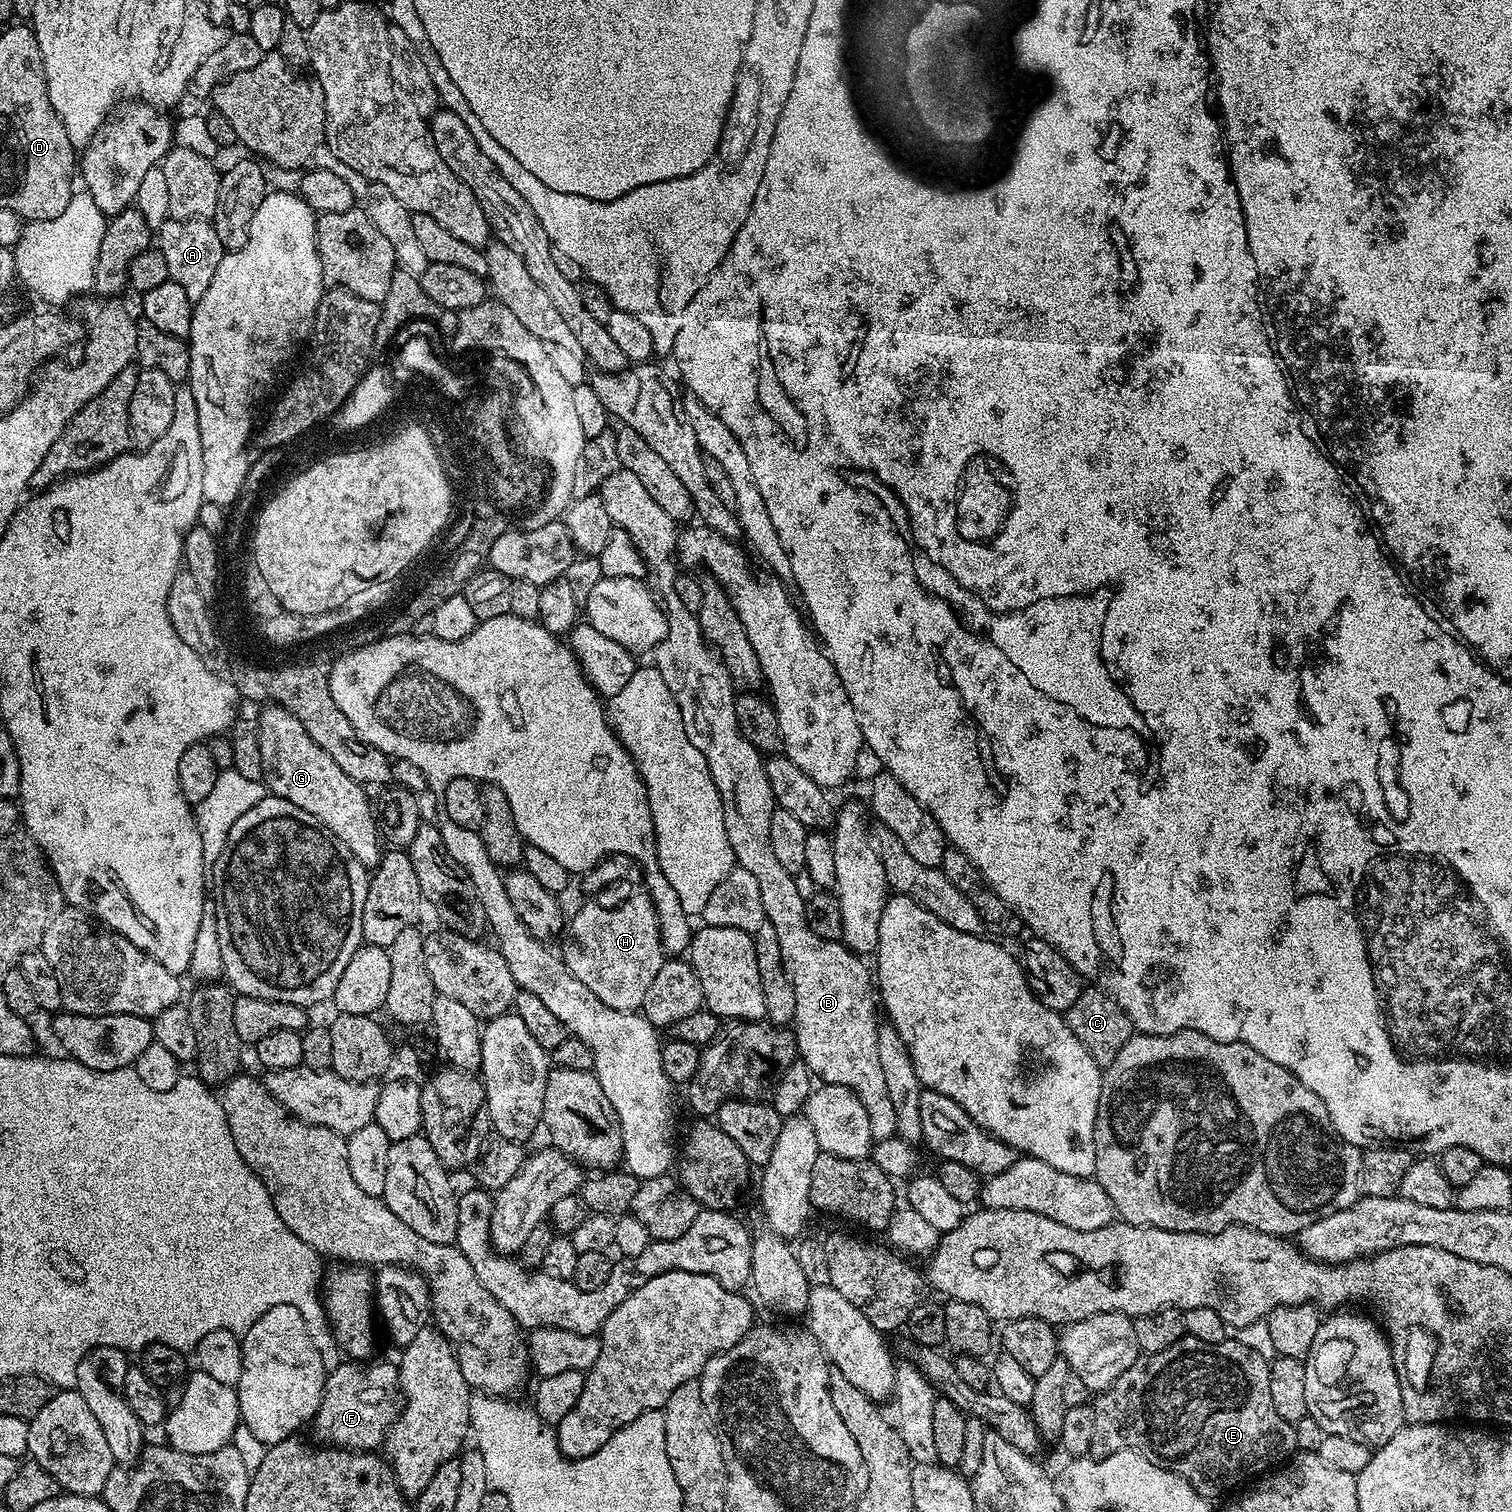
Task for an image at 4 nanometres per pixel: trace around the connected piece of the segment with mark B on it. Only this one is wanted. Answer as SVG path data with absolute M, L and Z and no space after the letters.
M625 468L610 474L610 478L600 484L598 494L602 502L606 502L606 514L610 514L613 525L630 534L630 542L634 542L645 562L650 587L664 609L664 617L668 619L666 634L654 649L654 666L662 674L662 682L670 686L674 702L678 702L682 726L686 726L686 738L698 746L706 758L706 766L710 766L710 778L714 778L714 786L718 786L718 794L722 798L730 850L734 850L737 865L754 874L758 891L762 894L765 921L772 924L778 934L784 969L794 986L794 1031L799 1059L803 1060L813 1077L823 1083L846 1086L858 1094L870 1118L873 1141L890 1138L896 1135L898 1117L894 1114L886 1074L878 1058L880 1024L876 1020L878 996L874 991L873 973L869 965L867 968L865 961L840 940L818 938L818 934L806 926L805 901L798 894L794 875L778 863L778 857L770 846L770 818L778 805L770 790L770 780L766 778L765 757L753 744L746 742L738 726L737 693L730 674L720 657L704 641L695 615L682 606L676 593L677 521L672 520L670 514L654 502L654 498L650 498L646 486L642 486L637 476Z

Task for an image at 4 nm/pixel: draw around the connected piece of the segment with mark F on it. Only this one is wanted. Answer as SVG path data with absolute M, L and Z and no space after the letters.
M342 1362L337 1368L331 1369L324 1378L324 1393L322 1394L322 1402L319 1410L316 1411L314 1419L311 1421L310 1428L316 1431L316 1436L321 1445L331 1446L333 1448L346 1448L350 1452L368 1452L381 1447L384 1435L388 1433L388 1429L392 1427L392 1421L398 1415L398 1397L400 1391L400 1369L395 1363L392 1364L372 1364L373 1362Z

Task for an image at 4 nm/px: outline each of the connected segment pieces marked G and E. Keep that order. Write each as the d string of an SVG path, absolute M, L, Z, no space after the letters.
M274 703L261 708L264 709L256 720L256 733L258 750L262 750L263 783L267 791L286 802L294 802L294 806L298 806L298 810L306 810L306 814L314 814L314 818L318 818L318 822L322 822L326 830L336 835L346 845L346 850L350 850L350 854L354 854L354 858L362 862L364 868L375 869L382 855L382 832L378 827L374 804L368 801L368 796L364 793L367 792L365 785L354 782L350 774L345 774L338 767L338 762L334 762L334 758L330 758L330 754L326 754L326 750L322 750L322 746L318 746L318 742L310 738L310 734L306 734L306 726L302 726L302 722L298 722L298 718L290 714L290 710Z
M1187 1334L1178 1342L1174 1342L1174 1346L1166 1346L1166 1350L1141 1355L1105 1392L1099 1393L1091 1401L1094 1410L1094 1442L1091 1455L1099 1458L1127 1448L1135 1452L1141 1451L1171 1468L1182 1478L1186 1478L1203 1496L1209 1498L1215 1498L1219 1494L1220 1488L1237 1487L1236 1489L1239 1489L1245 1482L1283 1465L1297 1451L1295 1427L1274 1411L1274 1405L1270 1399L1269 1363L1269 1360L1262 1358L1262 1354L1254 1354L1254 1350L1250 1350L1250 1346L1242 1346L1234 1338L1223 1340L1220 1344L1203 1344L1198 1342L1198 1338Z

